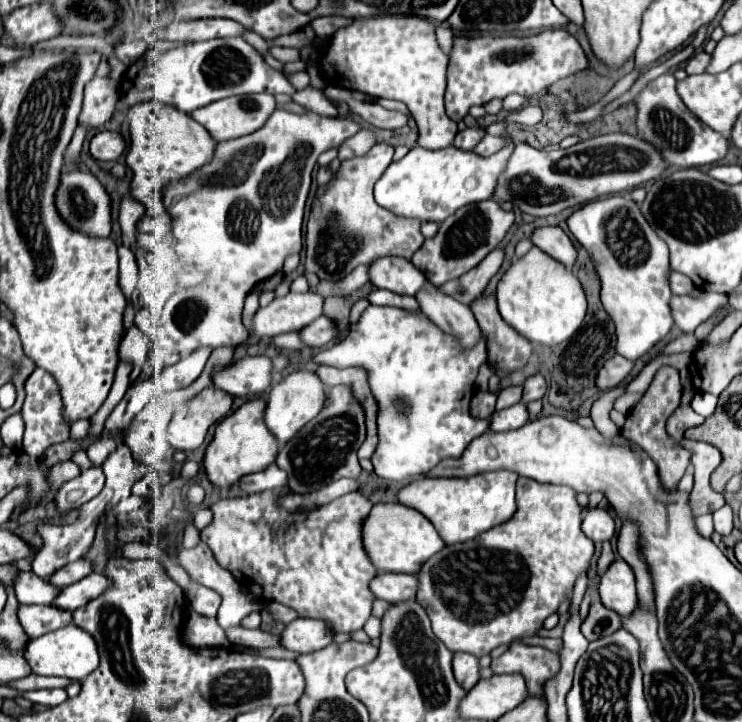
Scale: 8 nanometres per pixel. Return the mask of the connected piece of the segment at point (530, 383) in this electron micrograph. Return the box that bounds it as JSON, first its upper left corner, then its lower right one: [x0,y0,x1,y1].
[522,374,548,402]

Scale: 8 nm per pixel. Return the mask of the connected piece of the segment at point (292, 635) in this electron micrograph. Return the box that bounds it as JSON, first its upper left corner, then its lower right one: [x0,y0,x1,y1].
[282,618,334,654]

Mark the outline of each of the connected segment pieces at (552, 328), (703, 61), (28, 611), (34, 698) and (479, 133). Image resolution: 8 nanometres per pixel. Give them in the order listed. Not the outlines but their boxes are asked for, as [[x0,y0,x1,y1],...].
[[498,246,586,346],[686,52,710,74],[20,606,72,638],[24,688,68,706],[454,128,484,150]]

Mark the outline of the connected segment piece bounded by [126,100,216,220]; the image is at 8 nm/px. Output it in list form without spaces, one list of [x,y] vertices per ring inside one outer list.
[[[154,100],[134,104],[128,110],[126,118],[130,122],[132,140],[130,150],[126,154],[126,164],[134,172],[130,192],[146,206],[146,212],[150,216],[162,216],[164,220],[168,220],[164,204],[160,202],[160,192],[164,184],[168,184],[168,180],[186,176],[188,172],[204,166],[212,158],[216,142],[204,126],[190,118],[190,114],[184,114],[168,104],[158,104]]]

